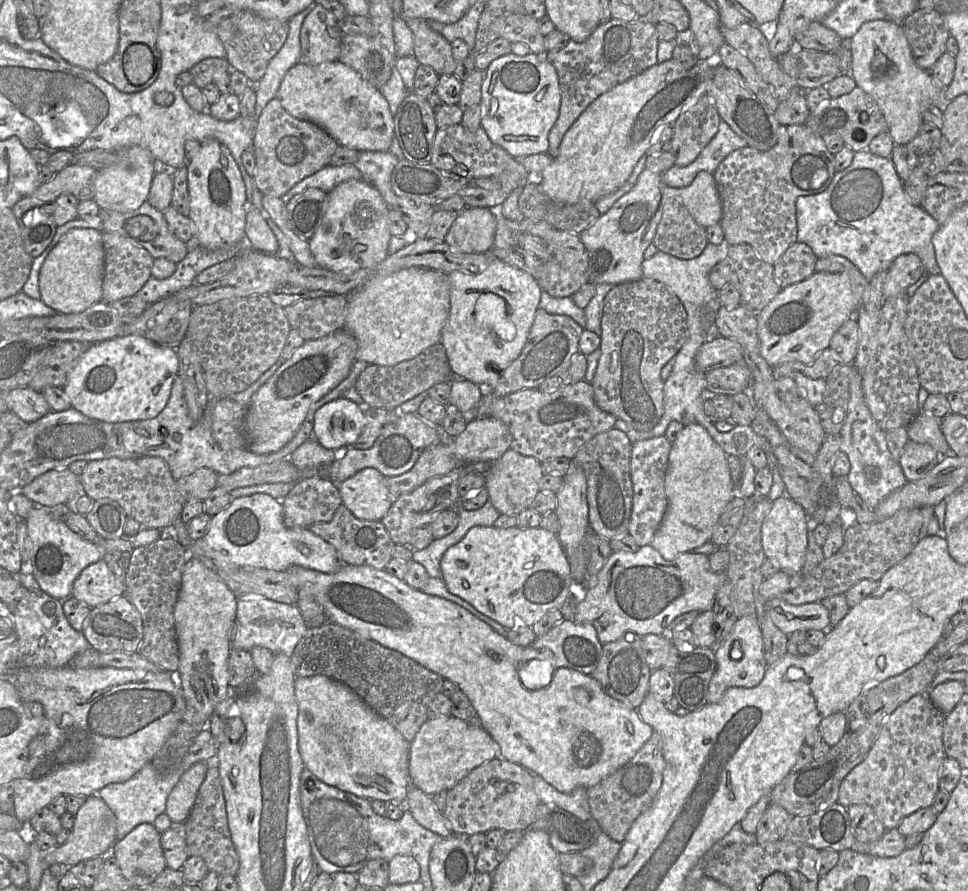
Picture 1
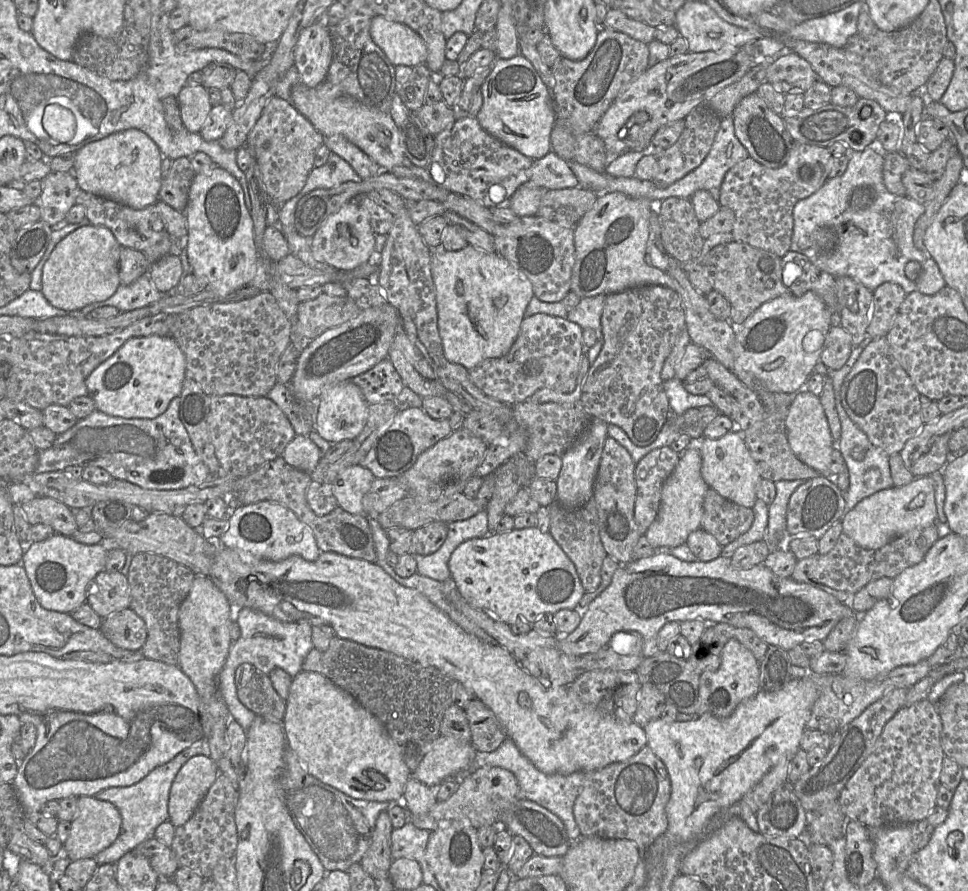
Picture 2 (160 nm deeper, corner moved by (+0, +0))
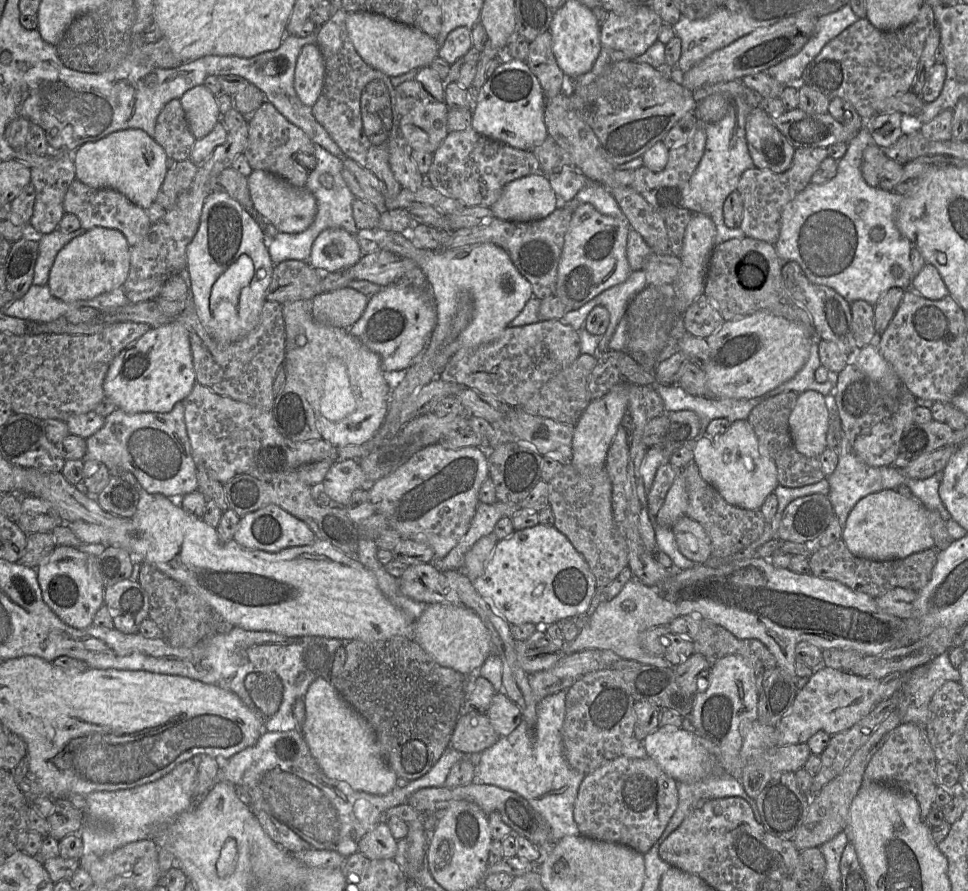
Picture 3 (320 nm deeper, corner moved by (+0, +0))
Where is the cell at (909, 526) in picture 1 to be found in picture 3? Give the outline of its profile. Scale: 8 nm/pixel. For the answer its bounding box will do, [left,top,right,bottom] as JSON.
[808,537,937,598]

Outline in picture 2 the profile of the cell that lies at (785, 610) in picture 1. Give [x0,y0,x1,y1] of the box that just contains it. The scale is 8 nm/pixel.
[558,549,851,658]

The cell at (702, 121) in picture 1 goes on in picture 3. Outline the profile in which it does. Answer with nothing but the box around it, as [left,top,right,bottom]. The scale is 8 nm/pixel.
[631,123,706,219]

